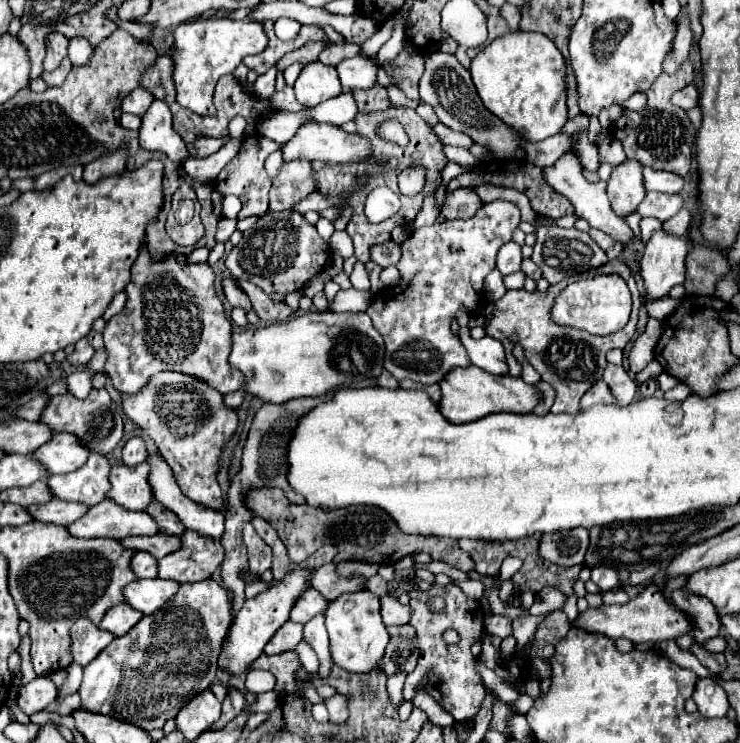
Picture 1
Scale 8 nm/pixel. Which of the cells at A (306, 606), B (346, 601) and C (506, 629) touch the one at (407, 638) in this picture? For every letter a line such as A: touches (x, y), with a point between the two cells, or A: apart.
A: apart
B: touches (386, 645)
C: apart

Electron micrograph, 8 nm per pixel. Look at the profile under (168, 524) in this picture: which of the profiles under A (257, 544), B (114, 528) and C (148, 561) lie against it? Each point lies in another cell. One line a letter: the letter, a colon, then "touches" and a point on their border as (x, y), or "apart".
A: apart
B: touches (154, 519)
C: apart

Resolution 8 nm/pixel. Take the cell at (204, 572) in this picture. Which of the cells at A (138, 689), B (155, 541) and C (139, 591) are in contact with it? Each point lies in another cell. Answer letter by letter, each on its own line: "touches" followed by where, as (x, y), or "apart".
A: touches (195, 581)
B: touches (173, 551)
C: touches (169, 579)

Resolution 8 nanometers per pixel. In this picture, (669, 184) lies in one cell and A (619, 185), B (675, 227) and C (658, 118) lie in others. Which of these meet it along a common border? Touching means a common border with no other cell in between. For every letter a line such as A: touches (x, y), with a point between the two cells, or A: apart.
A: touches (642, 179)
B: apart
C: touches (664, 170)

